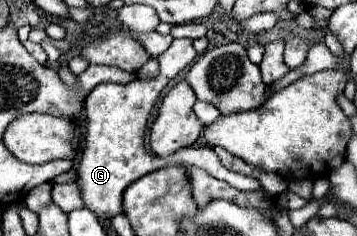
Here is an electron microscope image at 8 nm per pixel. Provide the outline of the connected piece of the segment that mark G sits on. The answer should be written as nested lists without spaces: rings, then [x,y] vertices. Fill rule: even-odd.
[[[180,38],[174,40],[170,44],[170,48],[166,52],[160,54],[160,74],[154,80],[134,80],[130,84],[112,84],[112,82],[104,82],[98,84],[86,98],[86,118],[88,118],[88,132],[86,132],[86,142],[84,142],[84,150],[80,156],[80,164],[78,164],[78,186],[82,190],[82,198],[88,210],[92,210],[96,216],[100,218],[110,218],[114,214],[122,214],[122,194],[124,190],[138,178],[172,166],[172,164],[192,164],[192,166],[200,166],[206,172],[210,172],[214,178],[228,182],[230,186],[244,190],[244,192],[252,192],[252,190],[260,190],[260,184],[256,178],[252,176],[242,176],[238,172],[232,172],[228,168],[222,166],[222,162],[218,160],[216,152],[210,146],[200,146],[194,148],[190,146],[184,152],[172,154],[170,158],[158,158],[152,156],[150,152],[146,152],[144,148],[144,128],[146,128],[146,120],[150,116],[150,110],[158,98],[158,94],[162,92],[162,88],[168,84],[168,80],[172,80],[174,76],[178,76],[178,72],[182,72],[192,60],[196,58],[196,50],[192,46],[190,38]]]

